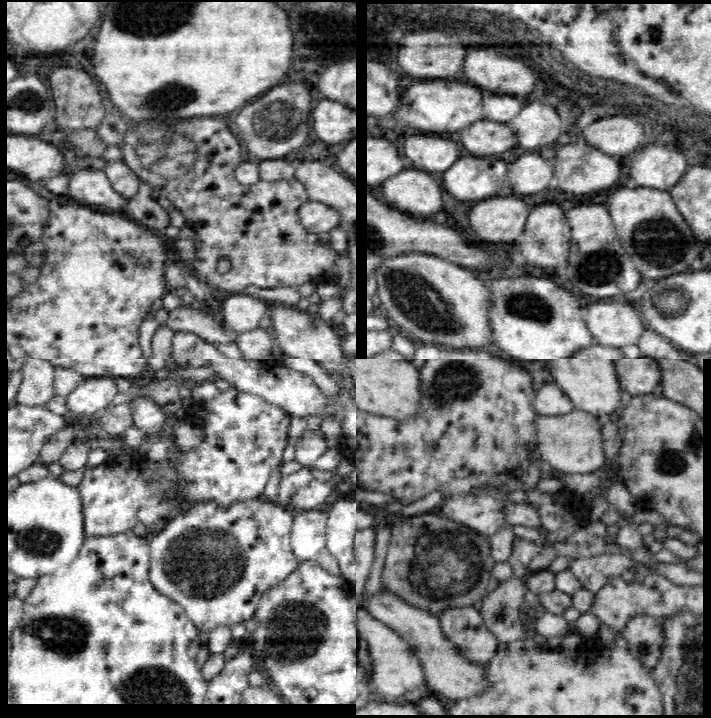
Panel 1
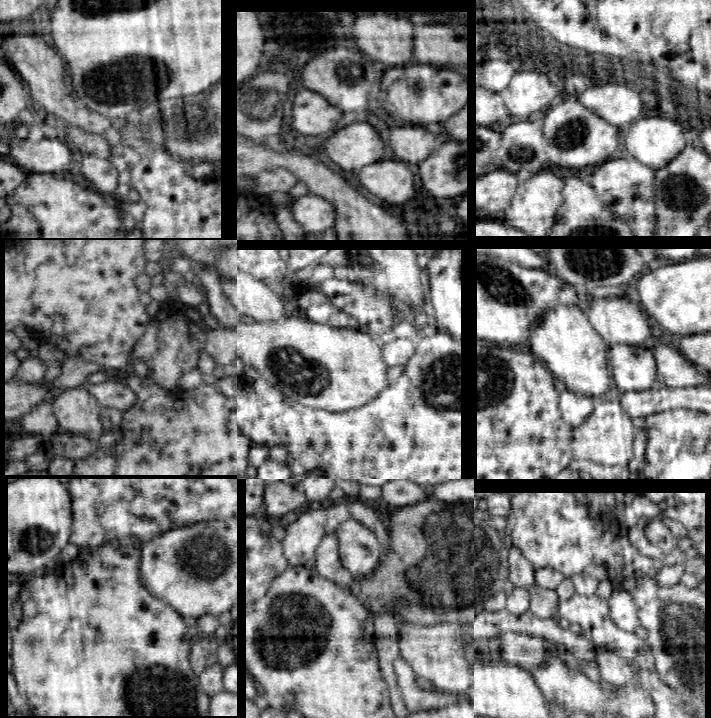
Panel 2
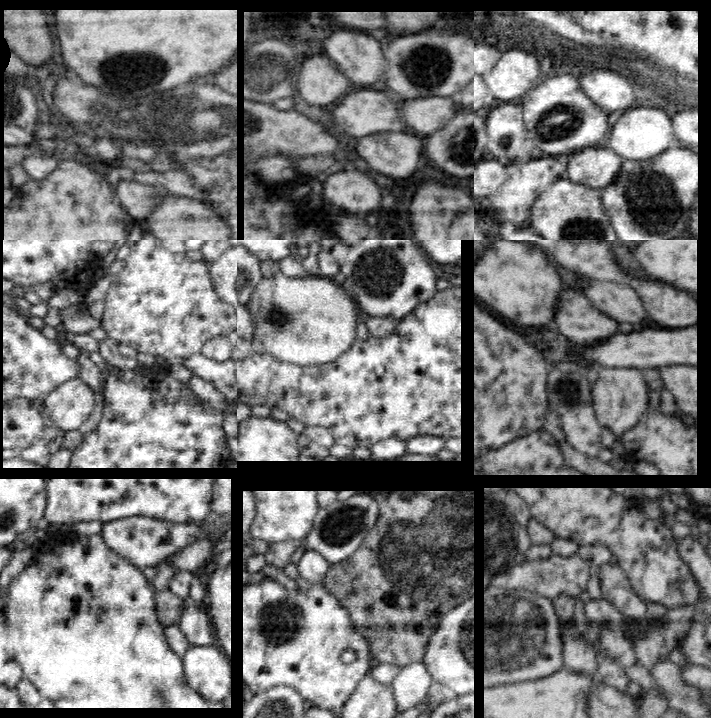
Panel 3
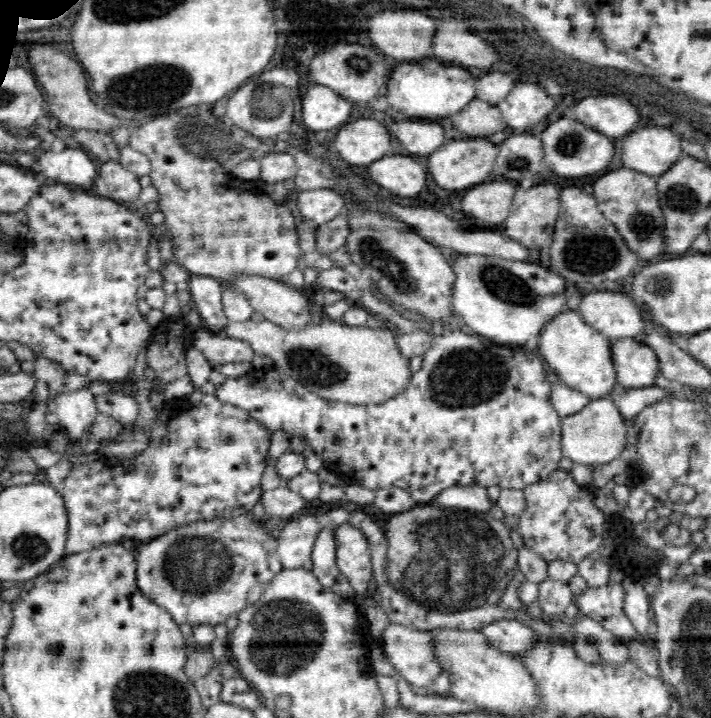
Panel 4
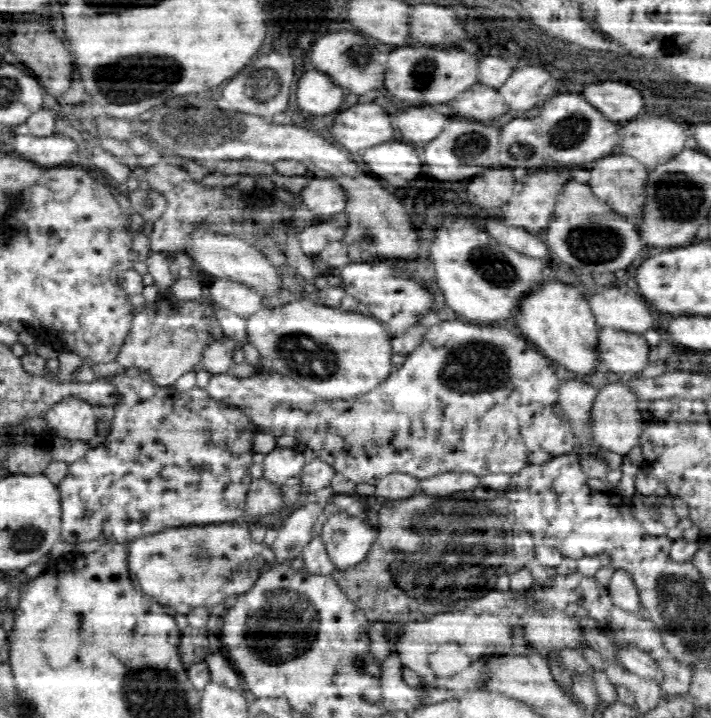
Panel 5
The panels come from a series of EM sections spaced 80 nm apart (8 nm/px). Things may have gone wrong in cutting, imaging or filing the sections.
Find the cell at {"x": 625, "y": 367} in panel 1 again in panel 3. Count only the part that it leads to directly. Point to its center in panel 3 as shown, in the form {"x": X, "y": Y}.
{"x": 576, "y": 318}

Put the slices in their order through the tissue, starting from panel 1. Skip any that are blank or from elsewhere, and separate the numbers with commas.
1, 4, 2, 5, 3

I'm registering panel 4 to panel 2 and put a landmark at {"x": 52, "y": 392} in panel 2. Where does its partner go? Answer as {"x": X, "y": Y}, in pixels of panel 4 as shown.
{"x": 47, "y": 397}

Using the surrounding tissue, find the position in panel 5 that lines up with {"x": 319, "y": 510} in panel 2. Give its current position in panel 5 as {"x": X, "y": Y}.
{"x": 311, "y": 510}

